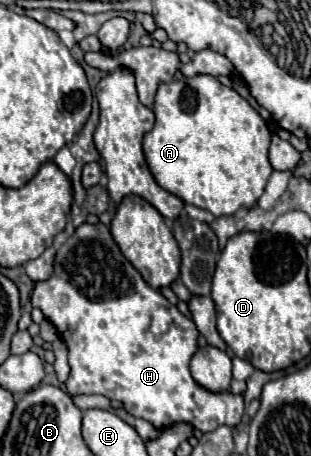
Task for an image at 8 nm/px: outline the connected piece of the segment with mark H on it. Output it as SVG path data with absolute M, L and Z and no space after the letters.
M84 222L84 224L80 224L78 228L76 228L76 232L66 240L66 244L64 246L60 246L60 250L58 250L58 254L56 254L56 260L54 260L54 276L52 278L48 278L48 280L44 280L44 282L36 282L36 286L34 286L34 292L32 292L32 306L38 306L42 312L44 312L44 316L46 316L46 320L50 320L54 326L56 326L56 330L58 330L58 334L60 334L60 338L66 342L66 346L68 346L68 362L70 362L70 368L72 368L72 372L70 372L70 378L66 380L66 390L68 390L68 394L102 394L102 396L106 396L106 398L116 398L116 400L120 400L122 404L124 404L124 408L126 408L126 412L130 412L132 416L136 416L136 418L144 418L144 420L148 420L148 422L152 422L156 428L170 428L172 424L178 424L178 422L188 422L188 424L192 424L196 430L202 430L202 432L212 432L212 430L216 430L218 426L230 426L230 428L234 428L238 422L240 422L240 418L242 418L242 414L244 414L244 398L240 396L240 394L232 394L232 392L210 392L208 388L204 388L204 386L200 386L194 378L192 378L192 374L190 374L190 358L192 358L192 354L196 352L196 348L198 348L198 344L196 344L196 338L198 338L198 330L196 330L196 326L194 326L194 322L190 320L190 318L186 318L174 304L170 304L162 294L160 294L160 290L156 290L156 288L152 288L144 278L142 278L142 274L124 258L124 254L120 252L120 248L116 246L116 242L112 240L112 236L110 236L110 228L108 226L104 226L104 224L88 224L88 222Z

